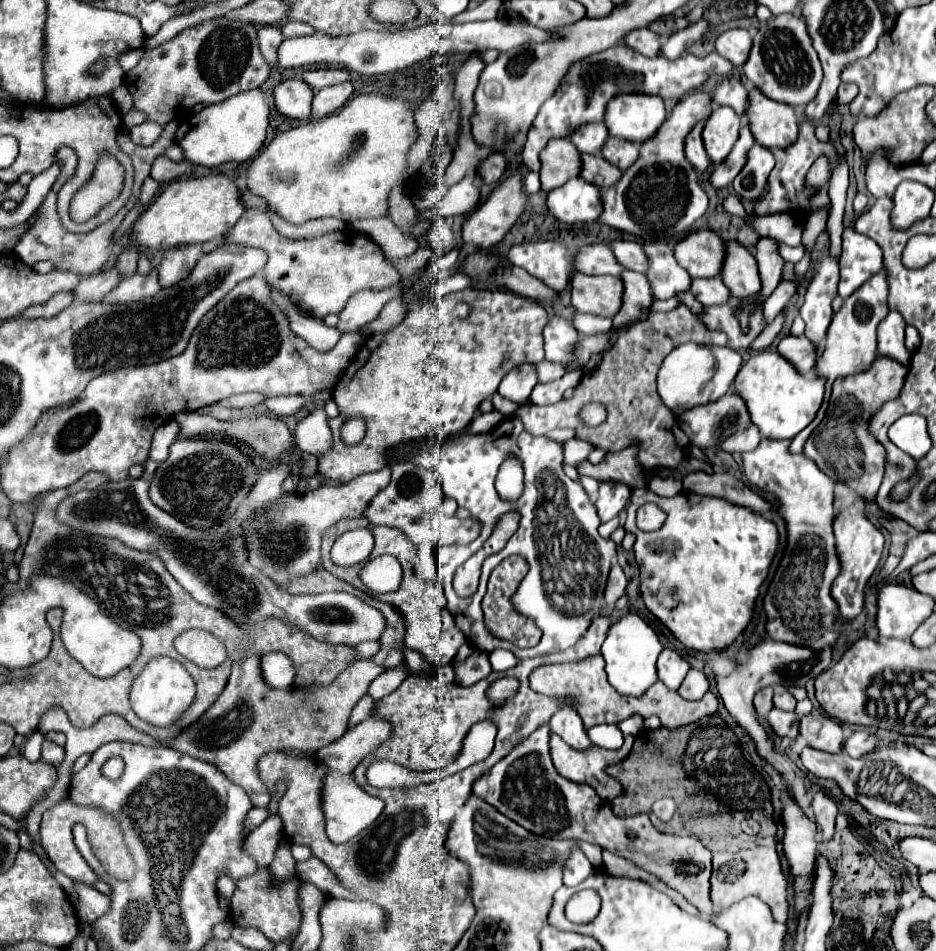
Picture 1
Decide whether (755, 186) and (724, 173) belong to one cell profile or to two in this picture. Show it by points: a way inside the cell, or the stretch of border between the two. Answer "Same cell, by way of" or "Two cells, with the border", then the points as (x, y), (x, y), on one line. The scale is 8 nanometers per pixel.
Two cells, with the border (731, 188), (737, 174), (745, 166), (751, 148), (754, 148), (756, 143)

